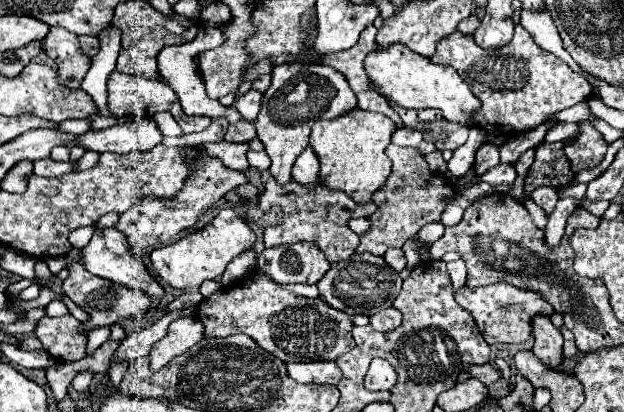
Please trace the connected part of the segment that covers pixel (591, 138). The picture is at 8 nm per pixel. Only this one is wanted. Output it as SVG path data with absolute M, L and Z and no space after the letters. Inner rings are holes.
M581 123L579 129L581 129L581 133L573 141L565 141L565 143L569 143L569 145L565 145L565 155L571 161L573 173L597 167L607 153L605 139L601 137L601 133L597 133L591 127L591 123Z

